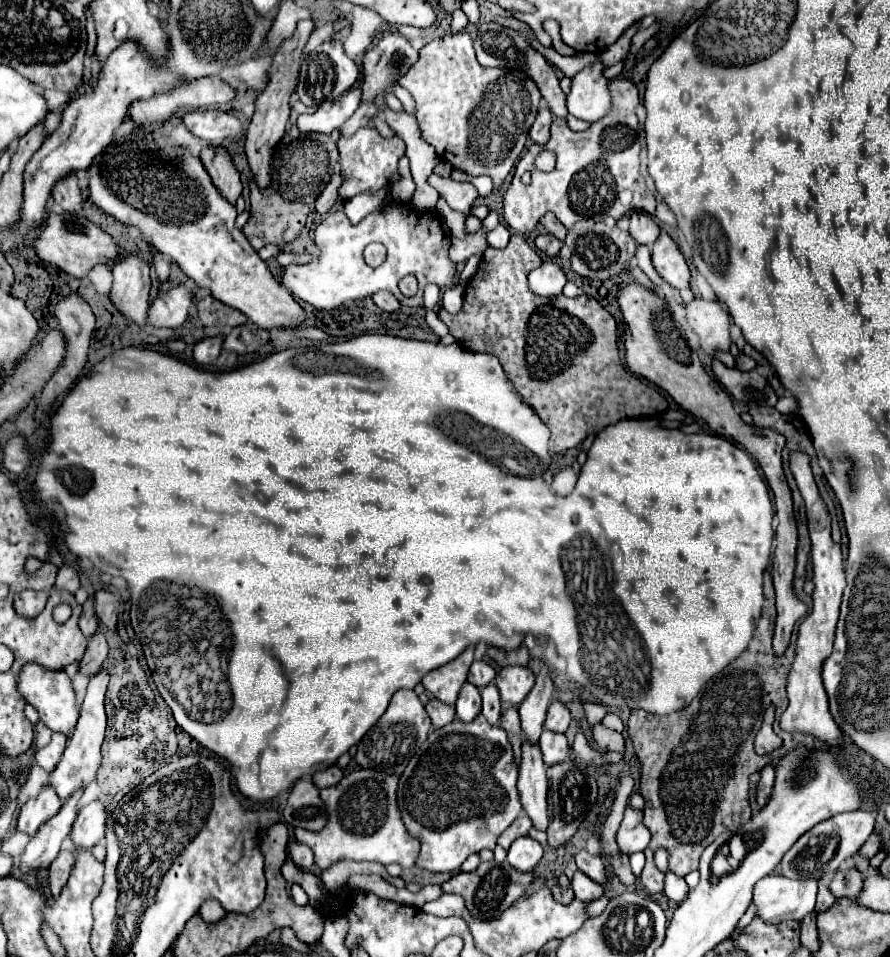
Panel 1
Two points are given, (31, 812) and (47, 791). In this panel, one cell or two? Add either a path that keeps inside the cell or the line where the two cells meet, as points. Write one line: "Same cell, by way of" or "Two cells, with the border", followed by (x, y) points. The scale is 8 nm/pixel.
Same cell, by way of (39, 803)

